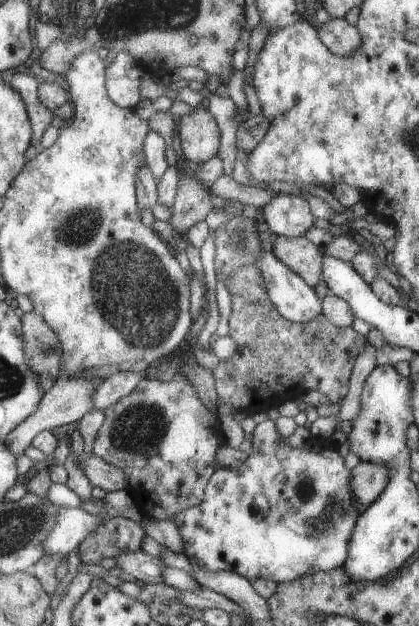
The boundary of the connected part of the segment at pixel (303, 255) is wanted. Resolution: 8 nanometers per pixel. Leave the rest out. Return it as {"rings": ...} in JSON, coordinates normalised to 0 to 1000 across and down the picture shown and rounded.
{"rings":[[[663,375],[649,403],[661,414],[668,414],[680,425],[695,427],[747,462],[766,450],[771,406],[728,377],[680,379]]]}

